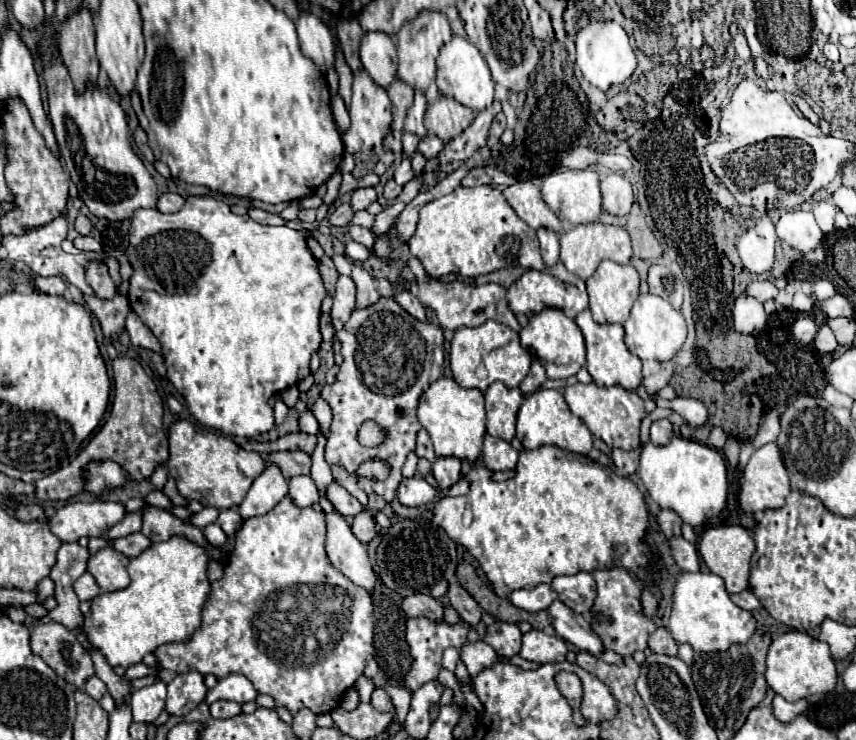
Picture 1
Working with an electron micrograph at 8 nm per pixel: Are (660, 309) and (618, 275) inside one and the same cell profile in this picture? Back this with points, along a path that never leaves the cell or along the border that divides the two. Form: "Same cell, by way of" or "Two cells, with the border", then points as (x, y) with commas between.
Two cells, with the border (623, 325), (626, 323), (626, 320), (628, 320), (632, 306), (634, 305), (634, 302), (638, 299), (639, 293)

